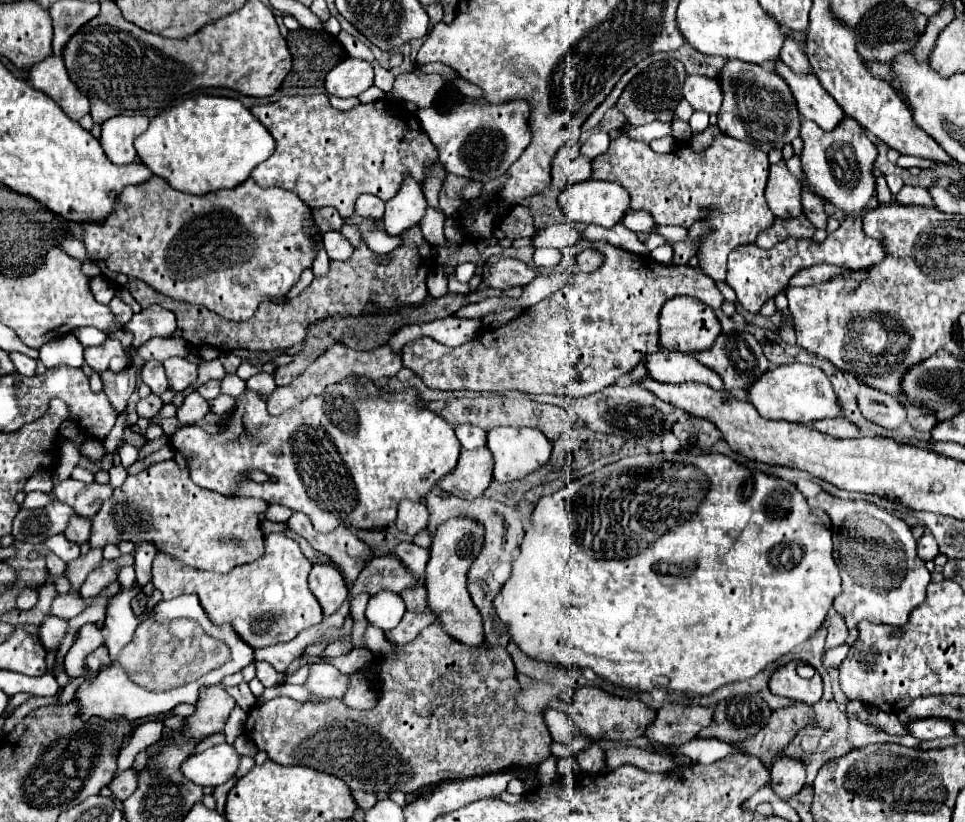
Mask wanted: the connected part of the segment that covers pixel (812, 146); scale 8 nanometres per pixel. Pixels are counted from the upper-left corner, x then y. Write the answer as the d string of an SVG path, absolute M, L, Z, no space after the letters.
M844 116L840 124L830 132L818 128L818 124L810 120L802 120L800 138L804 140L800 160L806 172L808 188L826 202L832 202L842 208L846 214L858 214L860 210L864 210L876 182L870 170L878 154L876 146L866 138L864 128L850 116Z

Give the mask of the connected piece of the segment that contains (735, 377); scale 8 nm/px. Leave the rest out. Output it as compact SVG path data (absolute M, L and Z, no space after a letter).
M738 330L720 332L720 336L716 338L712 348L702 350L702 352L692 352L692 356L698 362L702 362L704 366L712 368L722 378L726 390L748 388L758 376L762 376L762 372L766 372L770 368L770 364L768 364L764 352L762 352L762 346L758 344L758 340L750 332L738 332Z

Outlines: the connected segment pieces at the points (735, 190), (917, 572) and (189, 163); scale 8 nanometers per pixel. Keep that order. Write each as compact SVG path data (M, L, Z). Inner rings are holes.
M718 134L714 138L714 146L710 146L702 152L692 150L684 142L678 142L676 148L668 154L656 154L650 150L650 146L646 142L618 136L610 142L610 148L606 152L606 160L604 160L604 154L592 160L592 178L622 184L630 192L630 200L632 200L630 206L634 210L650 212L658 224L674 224L674 226L690 228L698 220L710 222L710 226L714 228L714 234L702 236L704 246L700 252L700 268L706 276L710 276L714 280L724 280L728 254L740 244L752 244L756 240L758 232L768 228L774 220L774 214L770 212L766 198L764 198L764 186L768 180L768 166L770 164L768 164L766 152L754 148L748 142L734 140L726 134ZM700 208L716 208L716 212L702 214Z
M828 492L808 498L808 504L832 518L834 558L842 574L842 594L834 600L834 610L844 616L848 628L854 628L860 620L890 626L906 624L910 612L924 602L930 582L930 572L916 552L912 528L904 520L880 512L876 506L846 508L846 500Z
M198 94L194 98L186 98L168 112L154 116L148 130L134 140L134 146L140 160L156 176L168 180L172 188L188 194L206 194L220 188L234 188L238 182L242 184L250 172L274 152L274 138L236 98Z

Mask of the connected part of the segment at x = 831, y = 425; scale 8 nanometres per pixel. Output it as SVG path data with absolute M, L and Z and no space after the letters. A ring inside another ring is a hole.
M828 418L828 420L818 420L812 422L810 428L830 434L834 438L856 438L856 426L852 426L848 420L844 418Z

